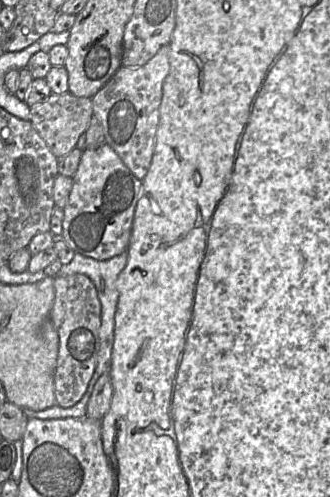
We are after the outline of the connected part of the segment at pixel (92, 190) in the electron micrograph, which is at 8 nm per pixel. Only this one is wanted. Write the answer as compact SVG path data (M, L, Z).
M107 143L95 149L86 148L82 151L80 164L72 180L72 190L68 202L63 208L62 238L75 252L98 260L110 259L127 251L142 181L133 175Z

